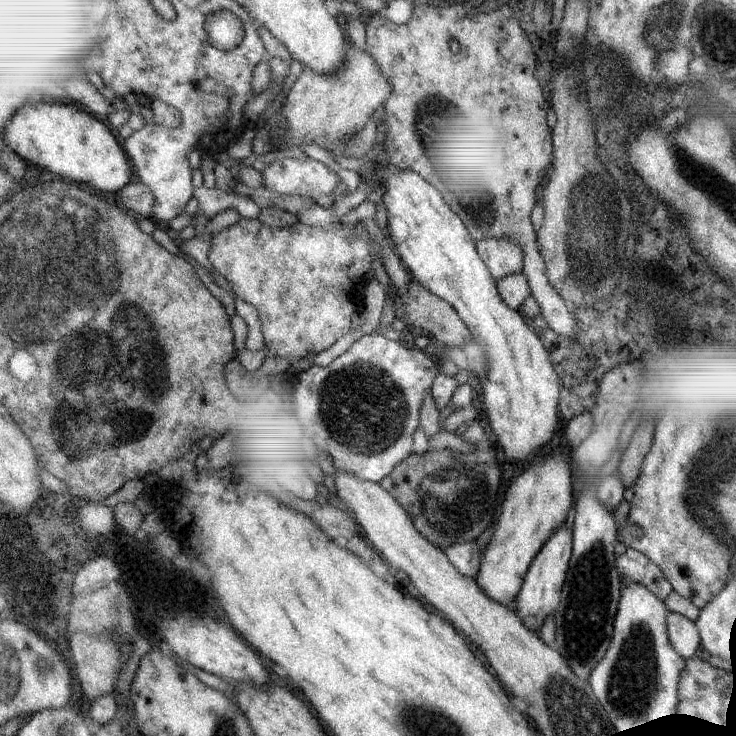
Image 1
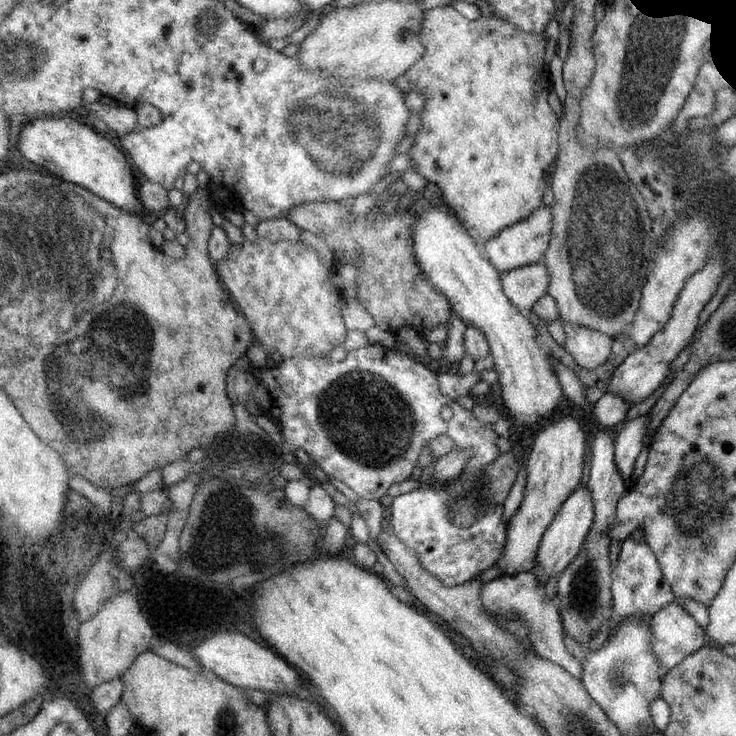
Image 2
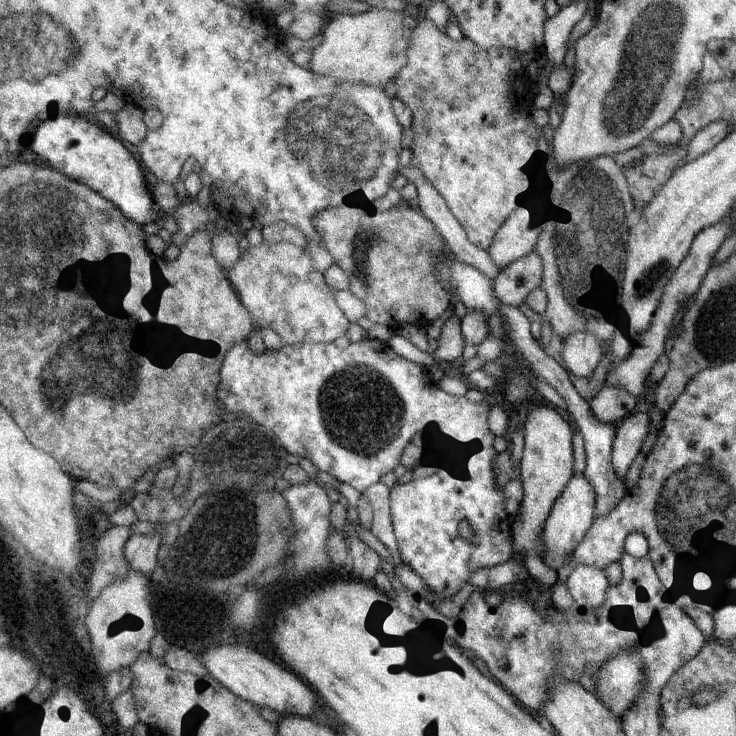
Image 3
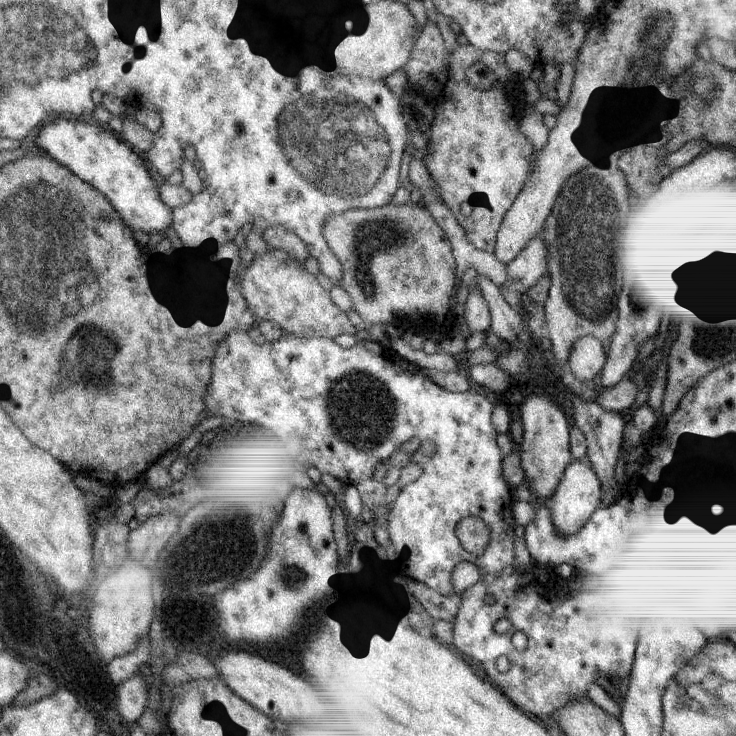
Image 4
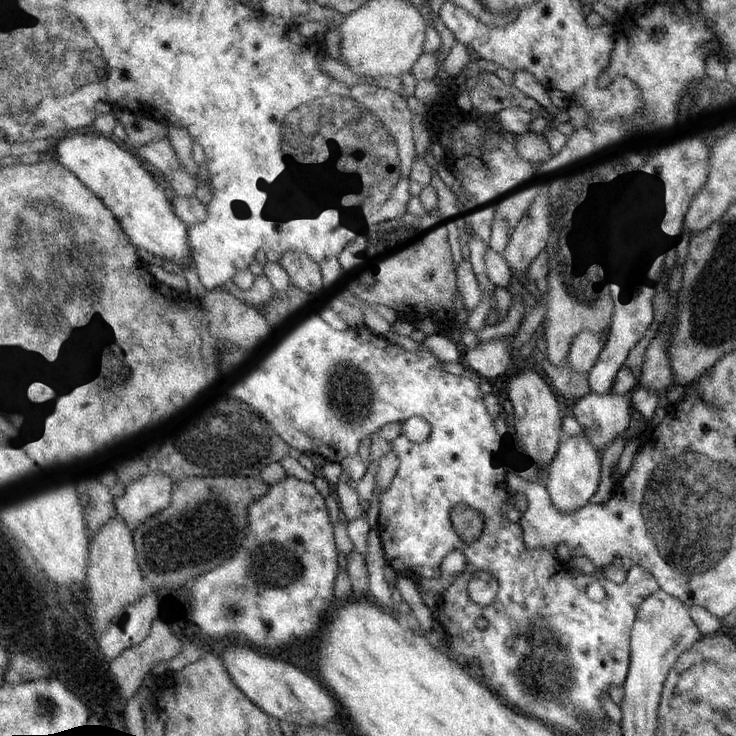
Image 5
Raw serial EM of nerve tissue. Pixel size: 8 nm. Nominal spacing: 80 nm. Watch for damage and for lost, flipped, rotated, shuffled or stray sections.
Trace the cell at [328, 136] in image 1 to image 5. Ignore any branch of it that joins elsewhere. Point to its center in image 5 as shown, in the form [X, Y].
[386, 36]

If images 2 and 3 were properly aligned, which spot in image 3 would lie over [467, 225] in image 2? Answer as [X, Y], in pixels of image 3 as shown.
[461, 231]

